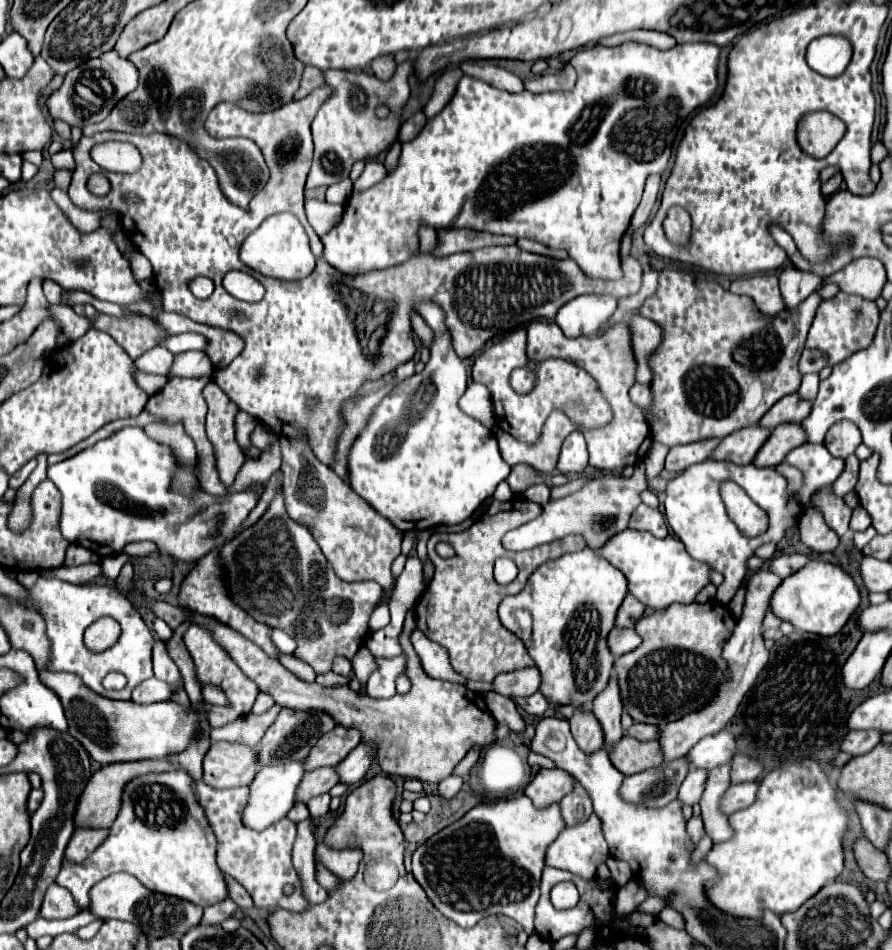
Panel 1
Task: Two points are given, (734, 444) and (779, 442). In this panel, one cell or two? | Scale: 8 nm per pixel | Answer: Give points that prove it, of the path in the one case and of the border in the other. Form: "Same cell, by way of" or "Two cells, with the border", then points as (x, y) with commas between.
Two cells, with the border (752, 464), (752, 460), (756, 457), (762, 444), (769, 440), (773, 429)

